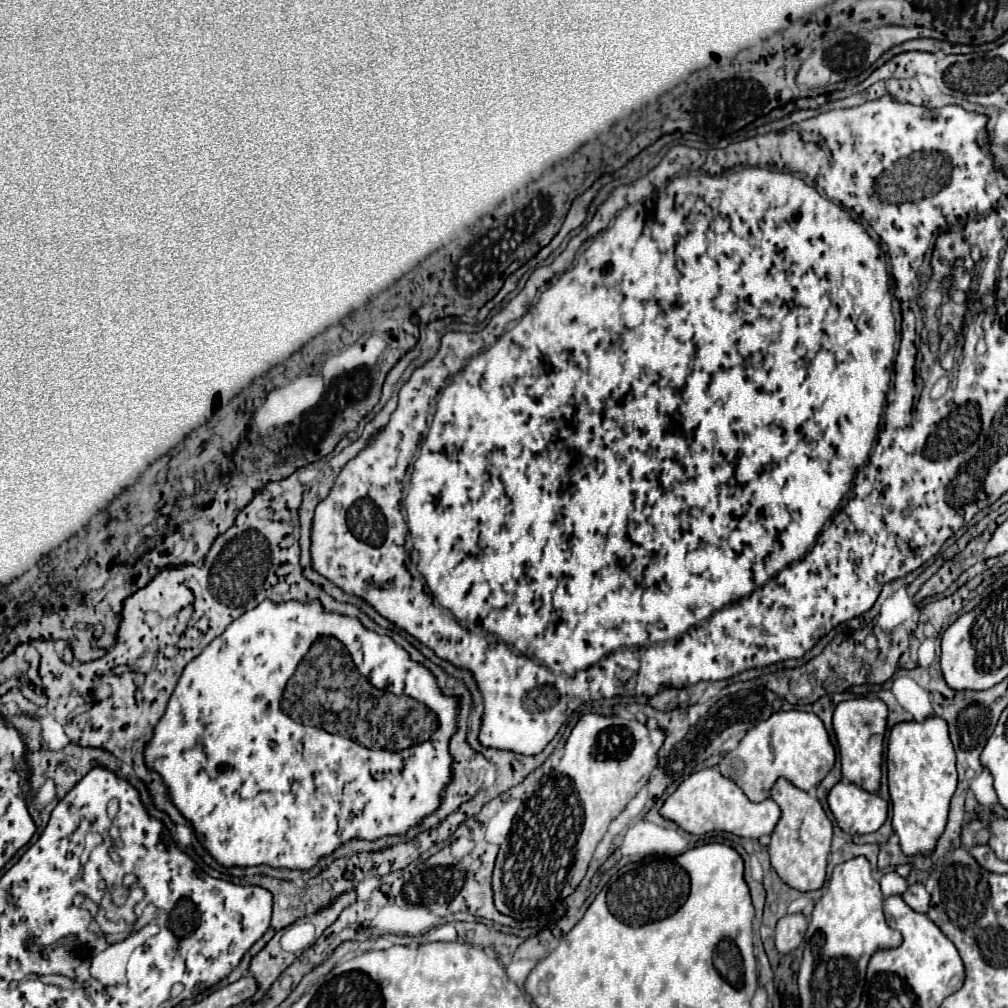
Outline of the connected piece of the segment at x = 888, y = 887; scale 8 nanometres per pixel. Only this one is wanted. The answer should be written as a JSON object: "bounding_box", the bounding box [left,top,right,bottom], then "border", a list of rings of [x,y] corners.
{"bounding_box":[880,870,908,896],"border":[[[892,870],[888,874],[882,874],[880,888],[884,896],[892,896],[892,894],[902,894],[908,888],[908,884],[906,884],[906,878],[902,878],[898,872]]]}

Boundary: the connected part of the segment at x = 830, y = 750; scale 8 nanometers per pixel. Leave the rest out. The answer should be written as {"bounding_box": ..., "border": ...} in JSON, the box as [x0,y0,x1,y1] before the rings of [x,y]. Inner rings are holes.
{"bounding_box":[718,710,836,802],"border":[[[788,710],[774,712],[768,720],[750,728],[738,746],[722,756],[718,768],[720,774],[738,784],[752,802],[760,802],[768,796],[774,780],[780,776],[802,790],[816,788],[834,766],[834,760],[836,750],[830,744],[822,720],[812,712]]]}

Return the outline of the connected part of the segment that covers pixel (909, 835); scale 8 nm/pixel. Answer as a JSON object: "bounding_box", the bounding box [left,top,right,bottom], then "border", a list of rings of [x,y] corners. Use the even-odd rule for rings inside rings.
{"bounding_box":[888,714,956,854],"border":[[[932,714],[920,722],[898,722],[888,738],[888,788],[892,800],[892,828],[900,838],[902,852],[930,854],[938,836],[944,832],[950,798],[956,790],[956,754],[948,738],[944,718]]]}

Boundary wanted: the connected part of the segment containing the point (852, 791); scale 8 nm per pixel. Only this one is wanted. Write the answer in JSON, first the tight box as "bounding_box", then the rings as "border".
{"bounding_box":[826,780,888,834],"border":[[[848,780],[836,782],[826,800],[838,826],[846,834],[876,832],[888,816],[886,800]]]}

